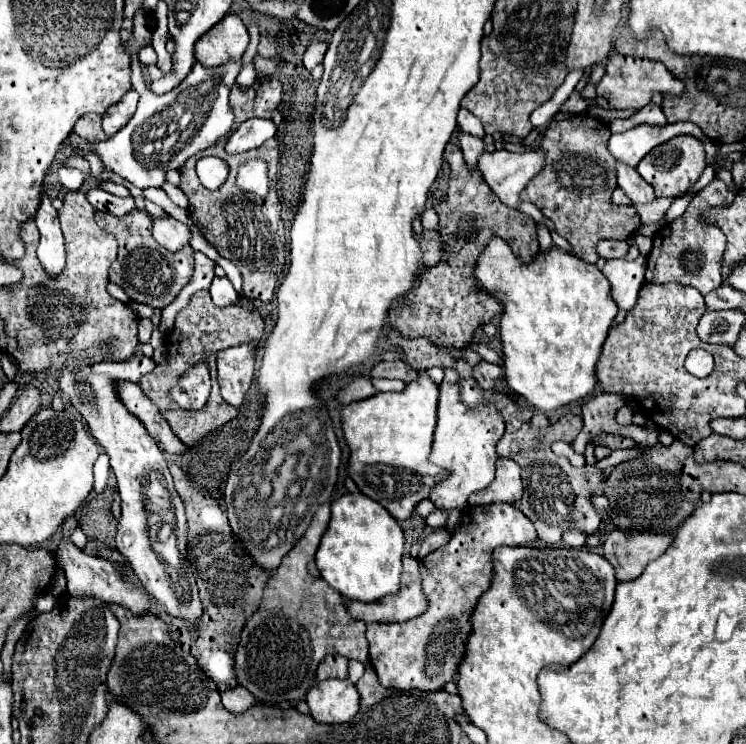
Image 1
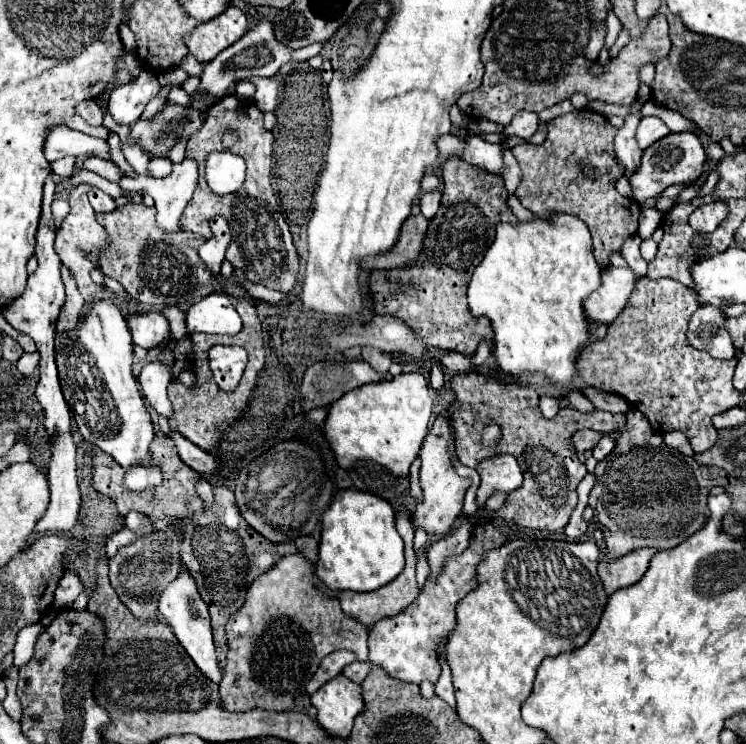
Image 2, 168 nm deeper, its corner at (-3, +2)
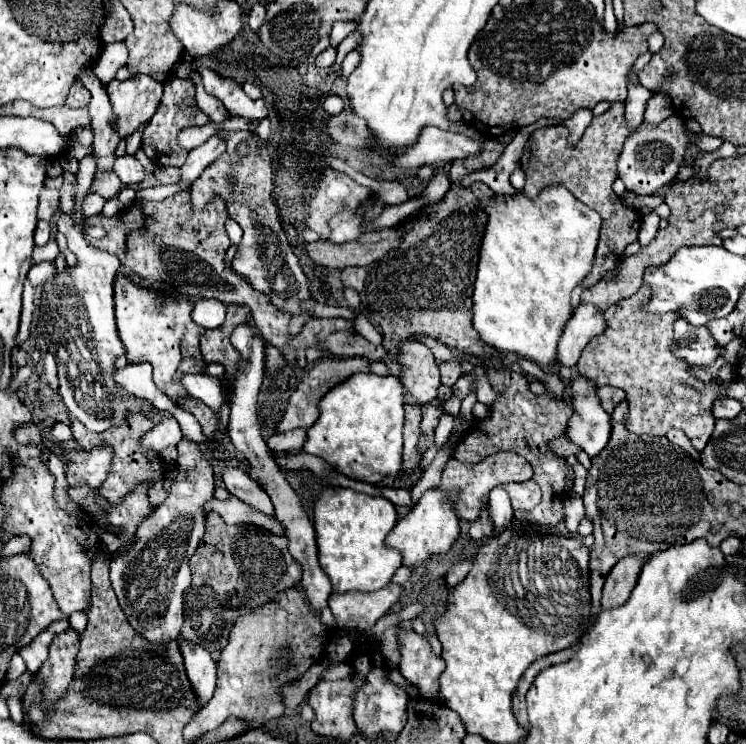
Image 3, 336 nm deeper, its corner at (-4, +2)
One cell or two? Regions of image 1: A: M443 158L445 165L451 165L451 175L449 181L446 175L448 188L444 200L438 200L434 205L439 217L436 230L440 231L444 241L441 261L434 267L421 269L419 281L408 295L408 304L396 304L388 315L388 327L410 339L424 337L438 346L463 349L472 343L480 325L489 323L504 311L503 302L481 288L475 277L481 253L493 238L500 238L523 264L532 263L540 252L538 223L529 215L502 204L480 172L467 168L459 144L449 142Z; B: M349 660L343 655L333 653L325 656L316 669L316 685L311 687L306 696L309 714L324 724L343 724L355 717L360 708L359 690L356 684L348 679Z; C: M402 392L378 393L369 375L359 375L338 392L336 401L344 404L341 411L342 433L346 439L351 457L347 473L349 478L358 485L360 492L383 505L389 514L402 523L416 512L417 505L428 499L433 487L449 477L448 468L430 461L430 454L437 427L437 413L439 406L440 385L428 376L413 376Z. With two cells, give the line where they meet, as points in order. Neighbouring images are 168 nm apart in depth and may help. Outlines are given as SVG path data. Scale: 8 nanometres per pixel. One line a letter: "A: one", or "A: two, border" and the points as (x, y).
A: one
B: two, border (347, 679), (331, 677), (317, 681)
C: two, border (377, 392), (367, 398), (351, 401), (345, 405)

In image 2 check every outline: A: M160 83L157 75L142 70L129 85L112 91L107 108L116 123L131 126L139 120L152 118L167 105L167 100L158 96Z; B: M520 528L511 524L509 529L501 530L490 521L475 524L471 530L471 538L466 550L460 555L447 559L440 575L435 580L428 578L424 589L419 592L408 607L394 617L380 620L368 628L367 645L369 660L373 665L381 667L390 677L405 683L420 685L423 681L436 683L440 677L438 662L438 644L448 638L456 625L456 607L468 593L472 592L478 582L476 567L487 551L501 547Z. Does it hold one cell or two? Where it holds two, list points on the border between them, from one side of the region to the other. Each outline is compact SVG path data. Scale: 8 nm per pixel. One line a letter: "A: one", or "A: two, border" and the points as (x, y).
A: two, border (157, 96), (143, 108), (138, 117), (139, 119)
B: one

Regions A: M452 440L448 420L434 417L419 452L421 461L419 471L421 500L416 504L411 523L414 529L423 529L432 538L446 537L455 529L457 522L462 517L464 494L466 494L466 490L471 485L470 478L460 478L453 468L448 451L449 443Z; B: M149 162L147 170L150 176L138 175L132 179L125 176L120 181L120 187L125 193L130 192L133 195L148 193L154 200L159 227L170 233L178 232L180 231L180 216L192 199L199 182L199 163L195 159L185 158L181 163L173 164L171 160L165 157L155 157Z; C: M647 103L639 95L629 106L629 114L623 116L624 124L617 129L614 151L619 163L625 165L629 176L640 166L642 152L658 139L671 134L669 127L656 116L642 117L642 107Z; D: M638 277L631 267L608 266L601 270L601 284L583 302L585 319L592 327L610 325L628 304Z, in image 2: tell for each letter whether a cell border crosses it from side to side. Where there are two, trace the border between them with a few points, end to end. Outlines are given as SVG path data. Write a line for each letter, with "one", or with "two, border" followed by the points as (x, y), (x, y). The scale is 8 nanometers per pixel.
A: one
B: two, border (173, 164), (170, 171), (164, 176), (148, 176)
C: two, border (643, 117), (635, 130), (635, 140), (643, 149)
D: one

